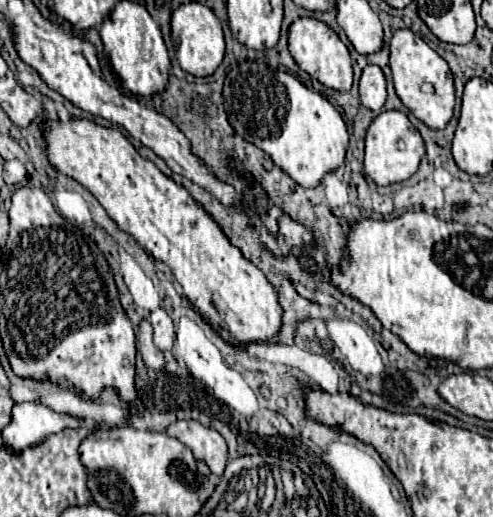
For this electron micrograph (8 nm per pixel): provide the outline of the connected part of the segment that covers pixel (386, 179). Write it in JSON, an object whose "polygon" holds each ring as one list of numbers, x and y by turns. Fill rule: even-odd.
{"polygon":[[384,110,372,120,365,137,364,172,372,178,376,186,404,182,418,170,424,154,426,154,426,148,424,148,422,136,410,124,408,116,398,110]]}

